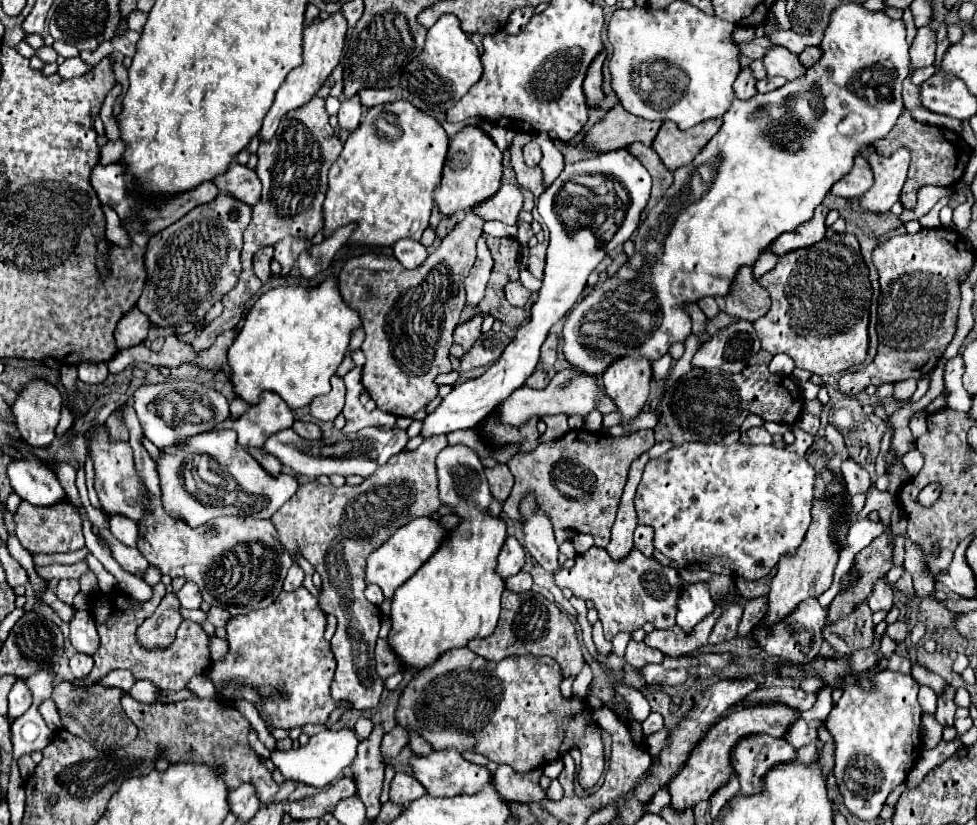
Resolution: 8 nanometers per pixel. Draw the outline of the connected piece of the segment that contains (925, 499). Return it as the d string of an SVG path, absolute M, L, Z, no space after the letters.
M928 484L928 486L920 492L918 502L920 502L920 506L932 506L932 504L934 504L934 500L936 500L938 496L940 496L938 484Z

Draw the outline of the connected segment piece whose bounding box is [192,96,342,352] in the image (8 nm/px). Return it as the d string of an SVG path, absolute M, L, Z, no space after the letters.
M322 98L310 100L310 104L288 112L270 144L260 144L258 148L258 164L256 174L262 182L262 200L252 208L252 222L244 232L244 248L242 248L242 272L238 276L238 284L222 298L224 312L220 318L212 320L210 326L202 330L192 342L194 352L202 352L210 348L216 336L224 330L232 330L242 318L244 304L260 290L262 282L252 272L252 256L256 250L276 244L284 236L296 238L314 238L322 230L322 200L328 188L328 170L342 152L342 142L336 130L328 124L328 114Z

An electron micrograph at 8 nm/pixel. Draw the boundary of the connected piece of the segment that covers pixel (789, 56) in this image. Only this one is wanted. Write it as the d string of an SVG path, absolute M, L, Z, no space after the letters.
M782 46L768 48L768 52L764 56L764 66L766 66L768 76L782 76L788 82L796 80L798 76L802 76L806 72L806 68L800 64L798 56L794 56L790 50L786 50Z

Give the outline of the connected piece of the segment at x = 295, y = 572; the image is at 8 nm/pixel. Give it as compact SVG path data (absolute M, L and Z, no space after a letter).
M292 564L290 570L288 570L288 576L286 576L286 580L284 580L284 590L290 592L292 588L302 586L302 580L304 580L304 572L302 572L302 568L300 568L298 564Z

